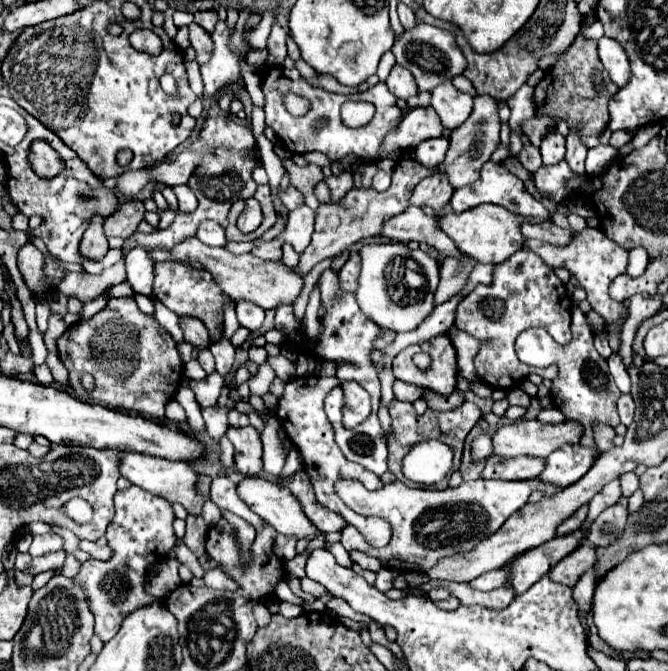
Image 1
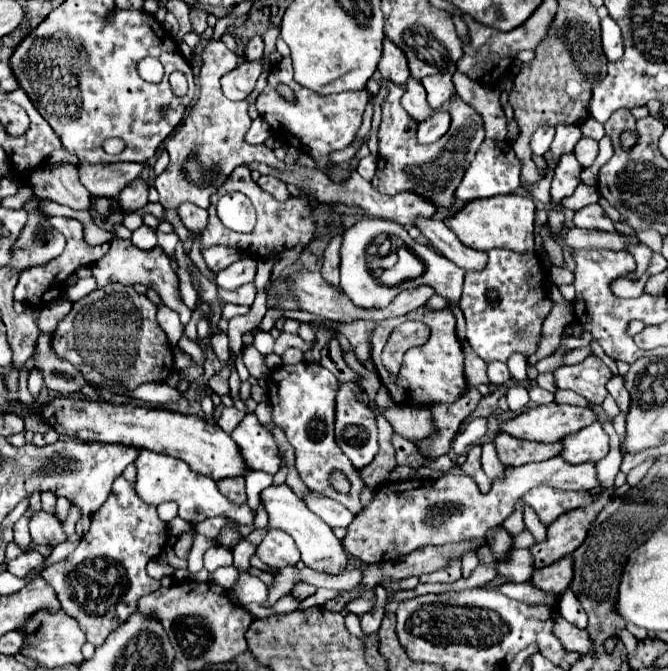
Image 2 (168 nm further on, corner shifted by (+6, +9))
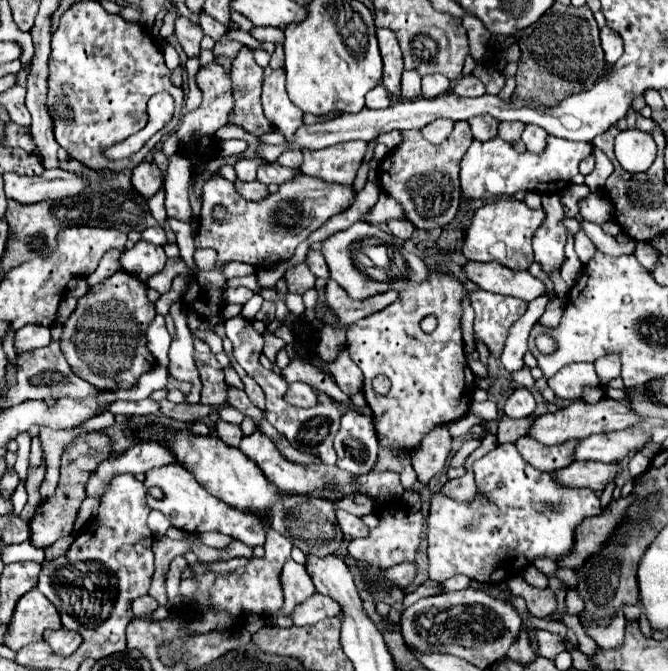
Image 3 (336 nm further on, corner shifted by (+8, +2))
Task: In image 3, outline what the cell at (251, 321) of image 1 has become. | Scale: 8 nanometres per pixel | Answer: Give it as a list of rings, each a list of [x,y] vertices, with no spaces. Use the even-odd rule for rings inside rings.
[[[244,286],[230,288],[226,294],[228,294],[228,302],[238,302],[238,304],[246,304],[254,296],[254,292],[248,290],[248,288],[244,288]]]

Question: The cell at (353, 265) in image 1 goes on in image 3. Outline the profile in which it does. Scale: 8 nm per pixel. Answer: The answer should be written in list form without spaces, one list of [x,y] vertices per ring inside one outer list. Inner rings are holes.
[[[310,250],[308,256],[306,256],[306,264],[310,268],[310,272],[316,276],[316,278],[328,278],[328,266],[326,266],[326,260],[322,256],[320,250]]]

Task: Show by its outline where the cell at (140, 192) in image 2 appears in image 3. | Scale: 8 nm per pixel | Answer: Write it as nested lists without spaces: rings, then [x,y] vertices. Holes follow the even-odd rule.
[[[144,160],[144,162],[138,164],[138,168],[134,168],[134,172],[132,172],[132,184],[134,184],[134,188],[136,188],[144,198],[154,196],[154,194],[160,190],[162,180],[164,180],[164,174],[162,174],[162,170],[156,166],[156,162],[152,162],[152,160]]]

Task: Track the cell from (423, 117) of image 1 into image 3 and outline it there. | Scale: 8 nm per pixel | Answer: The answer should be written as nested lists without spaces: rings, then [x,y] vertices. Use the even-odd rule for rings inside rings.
[[[404,70],[402,74],[402,98],[404,100],[414,100],[420,96],[420,76],[418,72],[410,72],[410,70]]]

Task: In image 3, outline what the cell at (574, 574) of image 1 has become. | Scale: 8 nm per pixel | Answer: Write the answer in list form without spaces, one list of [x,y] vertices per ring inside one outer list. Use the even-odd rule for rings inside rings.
[[[516,576],[516,578],[508,580],[508,590],[514,596],[524,598],[528,612],[532,616],[536,616],[536,618],[546,618],[556,610],[556,598],[554,598],[554,592],[550,588],[538,590],[538,588],[526,584],[524,578]]]

